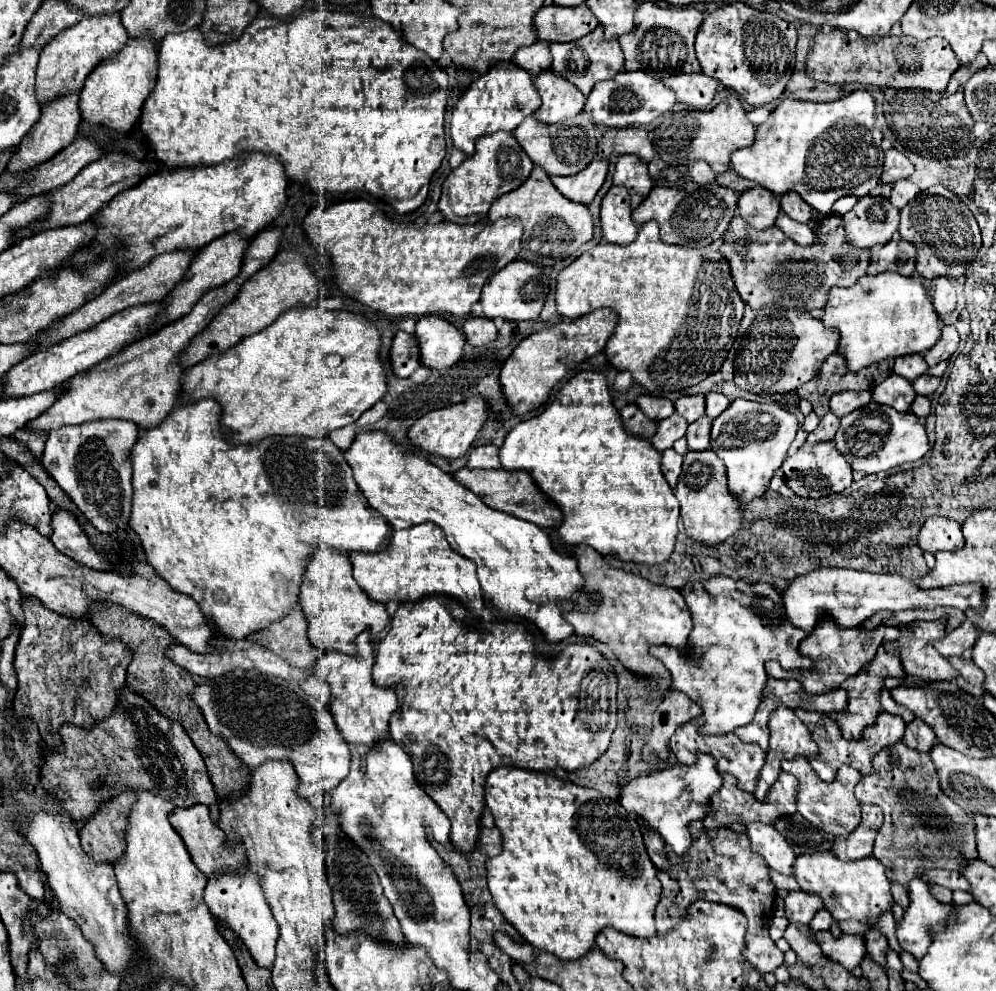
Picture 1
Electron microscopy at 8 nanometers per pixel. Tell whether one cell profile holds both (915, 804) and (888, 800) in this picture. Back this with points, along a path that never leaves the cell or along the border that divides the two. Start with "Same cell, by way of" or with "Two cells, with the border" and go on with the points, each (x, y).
Same cell, by way of (901, 800)

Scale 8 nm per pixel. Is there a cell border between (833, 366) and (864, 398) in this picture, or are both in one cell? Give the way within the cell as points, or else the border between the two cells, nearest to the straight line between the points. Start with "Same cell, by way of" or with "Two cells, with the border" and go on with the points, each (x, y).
Two cells, with the border (829, 412), (830, 399), (836, 393), (846, 391), (871, 392)

